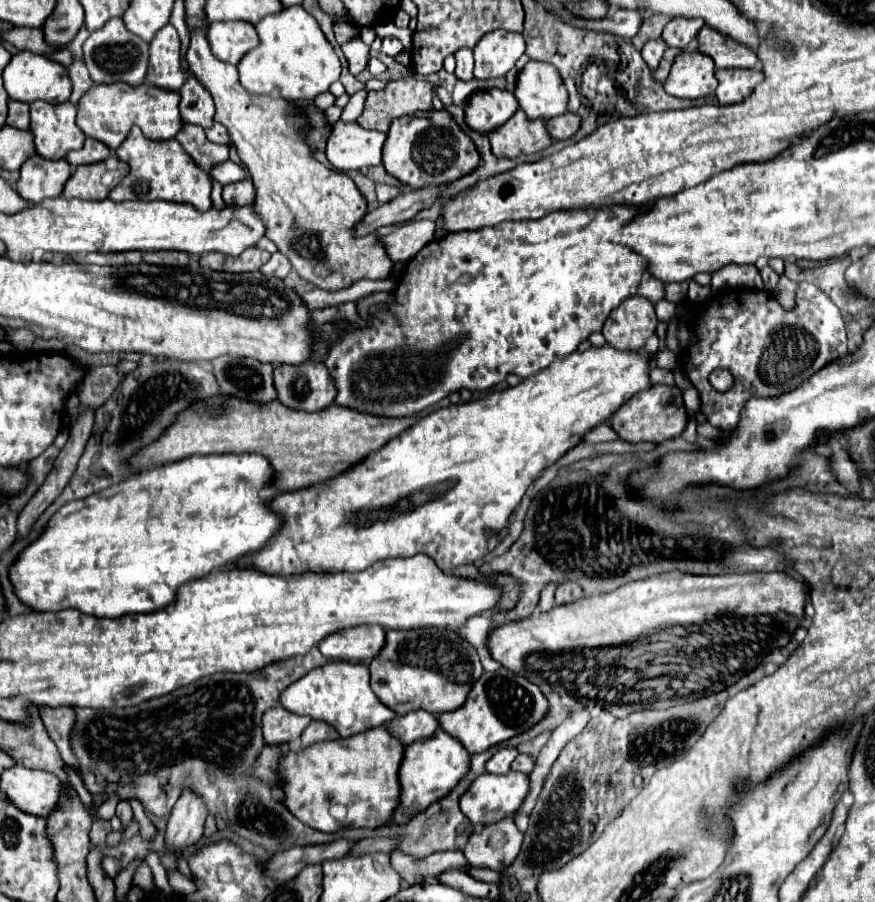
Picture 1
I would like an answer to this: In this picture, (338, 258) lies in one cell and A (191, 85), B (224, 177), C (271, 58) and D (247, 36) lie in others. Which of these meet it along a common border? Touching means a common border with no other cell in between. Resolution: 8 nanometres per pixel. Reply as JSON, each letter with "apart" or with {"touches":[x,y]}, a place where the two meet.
{"A":{"touches":[207,92]},"B":{"touches":[245,169]},"C":{"touches":[255,93]},"D":{"touches":[211,49]}}

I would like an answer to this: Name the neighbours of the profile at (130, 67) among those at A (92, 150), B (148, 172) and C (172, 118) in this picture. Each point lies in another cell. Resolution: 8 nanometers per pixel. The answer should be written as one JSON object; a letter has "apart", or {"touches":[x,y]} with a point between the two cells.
{"A":"apart","B":"apart","C":{"touches":[119,81]}}

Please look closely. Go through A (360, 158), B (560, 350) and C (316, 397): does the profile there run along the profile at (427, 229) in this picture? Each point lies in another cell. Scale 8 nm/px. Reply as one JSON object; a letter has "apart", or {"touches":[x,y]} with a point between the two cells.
{"A":"apart","B":{"touches":[419,251]},"C":"apart"}

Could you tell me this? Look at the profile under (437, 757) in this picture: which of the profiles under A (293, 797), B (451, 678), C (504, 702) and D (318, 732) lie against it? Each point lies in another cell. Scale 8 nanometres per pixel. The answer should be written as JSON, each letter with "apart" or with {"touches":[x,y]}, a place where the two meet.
{"A":{"touches":[399,784]},"B":"apart","C":{"touches":[456,740]},"D":"apart"}

